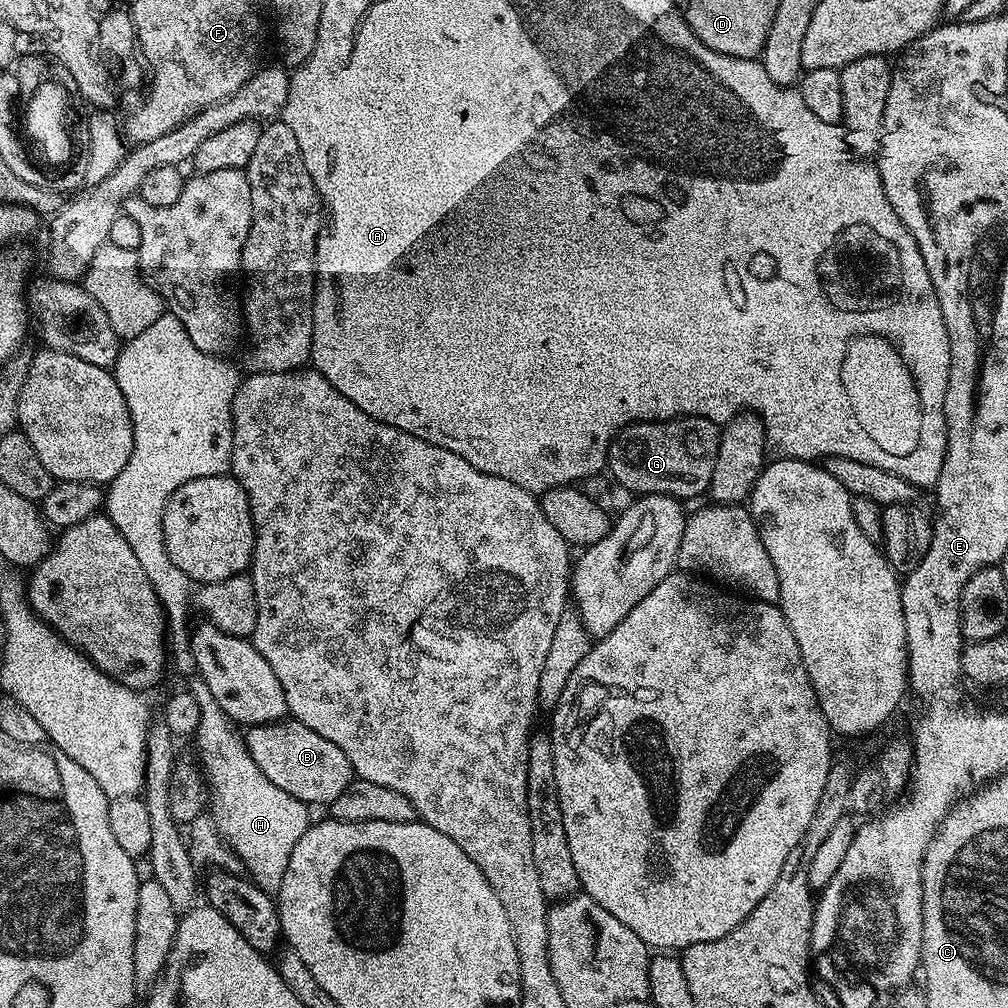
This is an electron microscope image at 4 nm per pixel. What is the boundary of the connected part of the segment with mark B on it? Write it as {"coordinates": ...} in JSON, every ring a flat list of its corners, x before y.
{"coordinates":[[285,718,275,720,273,724,257,724,249,727,243,738,250,750,250,758,258,762,258,770,262,770,278,790,286,790,286,794,309,806,330,806,354,778,346,754,334,742,327,741,297,720]]}

